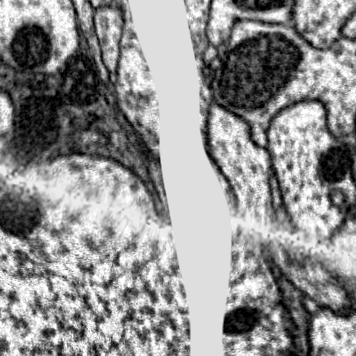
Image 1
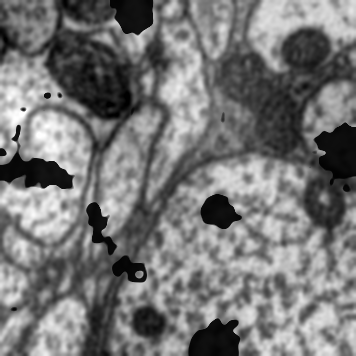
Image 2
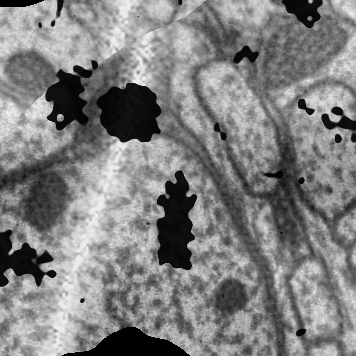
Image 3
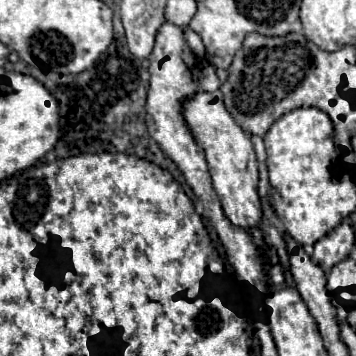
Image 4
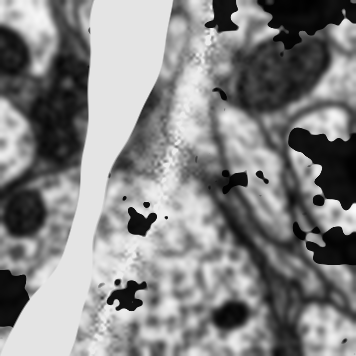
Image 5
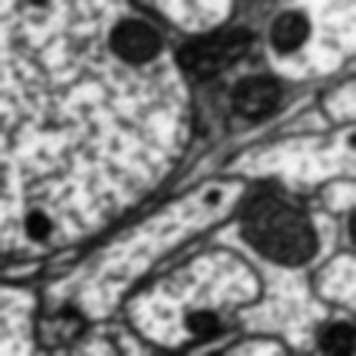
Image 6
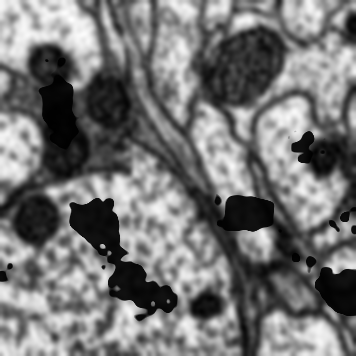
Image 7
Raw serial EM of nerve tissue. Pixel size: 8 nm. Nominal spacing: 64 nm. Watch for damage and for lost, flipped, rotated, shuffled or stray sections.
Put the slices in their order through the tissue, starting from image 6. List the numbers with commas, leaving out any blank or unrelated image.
6, 7, 1, 5, 2, 4, 3

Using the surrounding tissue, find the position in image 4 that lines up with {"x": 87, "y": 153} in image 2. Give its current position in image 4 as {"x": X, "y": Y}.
{"x": 268, "y": 153}

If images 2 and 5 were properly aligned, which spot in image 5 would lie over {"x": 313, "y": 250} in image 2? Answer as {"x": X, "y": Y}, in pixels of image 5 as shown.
{"x": 28, "y": 259}

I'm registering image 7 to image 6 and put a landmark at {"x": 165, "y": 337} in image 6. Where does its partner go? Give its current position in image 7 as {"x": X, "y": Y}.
{"x": 332, "y": 196}

